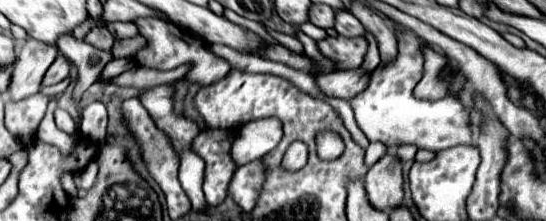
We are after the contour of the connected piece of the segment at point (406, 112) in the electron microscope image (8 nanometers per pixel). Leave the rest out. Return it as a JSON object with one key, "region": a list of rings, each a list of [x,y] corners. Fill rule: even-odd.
{"region":[[[399,26],[395,36],[399,46],[395,62],[387,64],[385,68],[377,68],[371,74],[367,90],[351,100],[351,108],[361,132],[369,142],[381,142],[387,148],[413,144],[417,148],[439,152],[457,144],[471,144],[471,120],[453,94],[437,102],[417,100],[413,96],[413,88],[423,74],[423,54],[419,48],[423,44],[421,38],[405,26]]]}

